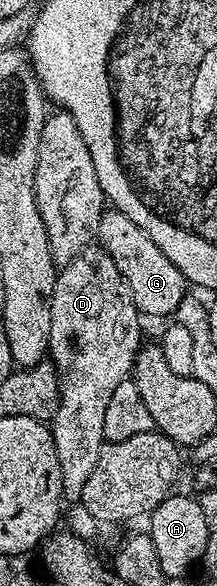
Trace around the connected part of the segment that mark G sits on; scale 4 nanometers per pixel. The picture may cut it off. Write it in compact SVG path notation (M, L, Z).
M113 209L103 210L98 222L96 236L97 246L103 247L112 259L112 265L120 273L120 277L130 286L130 296L134 299L136 309L143 316L146 315L170 315L177 312L182 300L187 298L188 284L186 278L164 257L164 249L132 221L132 217L124 217L124 213Z

